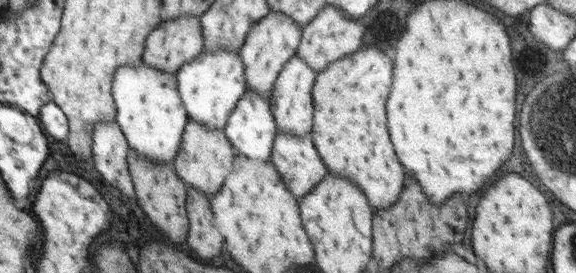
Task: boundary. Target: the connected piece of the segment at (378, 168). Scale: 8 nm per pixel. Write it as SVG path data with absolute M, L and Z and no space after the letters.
M363 48L357 53L331 62L326 69L318 71L316 75L313 85L313 129L310 134L313 147L317 149L328 173L350 179L355 185L359 185L358 188L363 191L363 195L367 195L367 201L371 207L383 209L393 205L393 201L401 193L405 175L403 175L403 167L399 165L399 161L391 149L391 141L387 135L387 123L385 123L385 109L383 109L383 103L387 99L389 85L391 85L389 57L385 57L385 52L379 48Z

